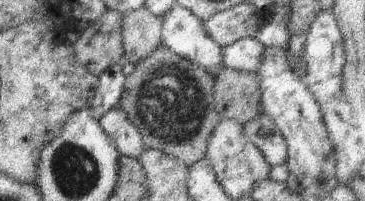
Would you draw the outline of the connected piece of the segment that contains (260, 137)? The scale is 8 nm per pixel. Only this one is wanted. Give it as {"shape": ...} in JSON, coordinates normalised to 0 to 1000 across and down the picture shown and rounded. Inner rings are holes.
{"shape":[[[734,572],[707,577],[668,617],[666,647],[742,826],[773,826],[789,786],[789,736],[762,632]]]}

